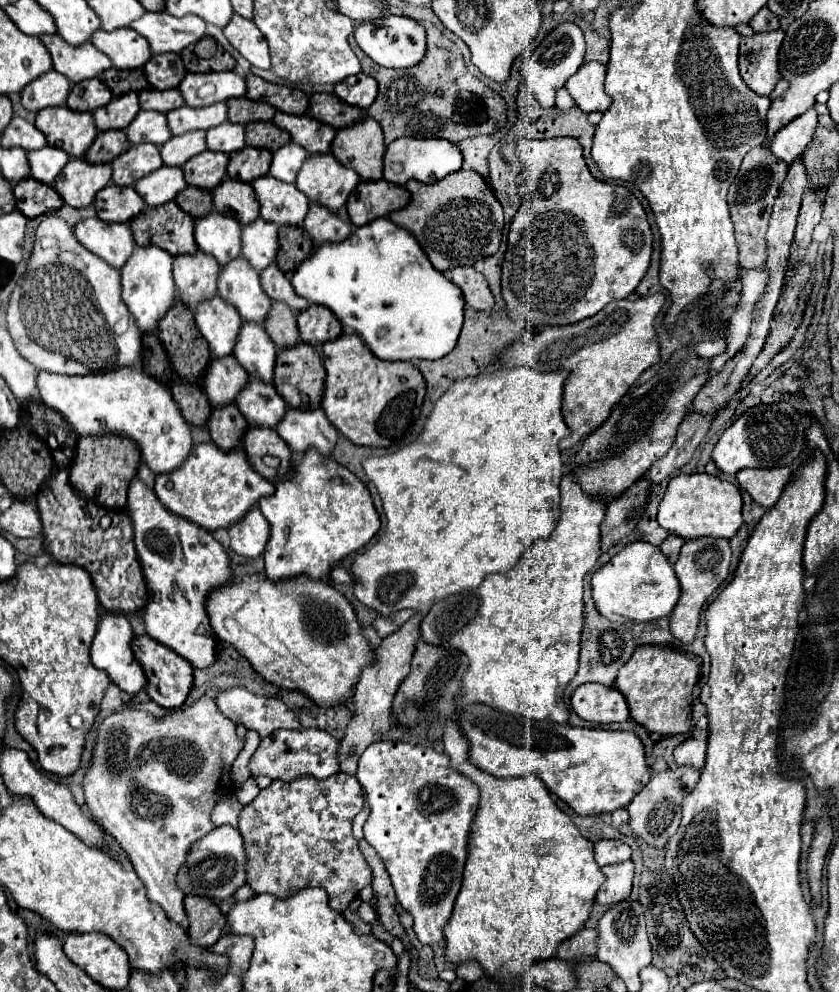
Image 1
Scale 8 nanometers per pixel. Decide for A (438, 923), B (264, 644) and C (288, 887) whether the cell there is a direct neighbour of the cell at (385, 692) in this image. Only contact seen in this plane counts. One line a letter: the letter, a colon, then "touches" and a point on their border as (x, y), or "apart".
A: touches (362, 753)
B: touches (361, 674)
C: touches (346, 774)

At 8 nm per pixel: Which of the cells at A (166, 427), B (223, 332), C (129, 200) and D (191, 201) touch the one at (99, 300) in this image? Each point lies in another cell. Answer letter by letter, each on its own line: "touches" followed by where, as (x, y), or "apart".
A: touches (88, 373)
B: apart
C: apart
D: apart

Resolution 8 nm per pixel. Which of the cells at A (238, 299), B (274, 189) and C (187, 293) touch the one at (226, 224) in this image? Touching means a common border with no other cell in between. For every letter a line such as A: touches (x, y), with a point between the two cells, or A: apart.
A: touches (232, 259)
B: apart
C: touches (211, 255)

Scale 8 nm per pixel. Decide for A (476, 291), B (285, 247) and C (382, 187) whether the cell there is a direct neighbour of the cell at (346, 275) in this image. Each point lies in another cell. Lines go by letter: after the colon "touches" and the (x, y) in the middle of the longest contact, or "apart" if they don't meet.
A: touches (461, 291)
B: touches (303, 260)
C: touches (370, 221)

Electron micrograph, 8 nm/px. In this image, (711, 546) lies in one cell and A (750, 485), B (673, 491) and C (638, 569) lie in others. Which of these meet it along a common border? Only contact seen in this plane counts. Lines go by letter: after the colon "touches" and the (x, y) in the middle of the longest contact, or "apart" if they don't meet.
A: apart
B: touches (707, 537)
C: touches (679, 589)

